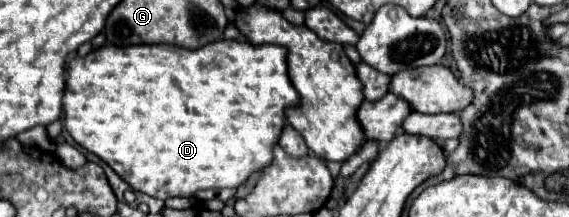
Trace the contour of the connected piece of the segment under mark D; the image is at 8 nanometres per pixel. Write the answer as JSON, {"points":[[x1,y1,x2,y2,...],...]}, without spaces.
{"points":[[217,40,197,50,165,46,165,44,137,44,137,46,101,46,99,50,89,52,83,58,73,58,69,62,69,78,63,96,65,110,65,128,73,136,73,140,85,150,97,154,103,162,107,162,133,190,149,194,153,198,171,198,171,196,193,196,199,190,209,188,237,188,241,186,253,172,269,166,273,162,273,148,279,142,279,136,285,128,285,110,297,108,301,104,297,90,293,88,287,72,287,48,283,46,253,46,243,40]]}

